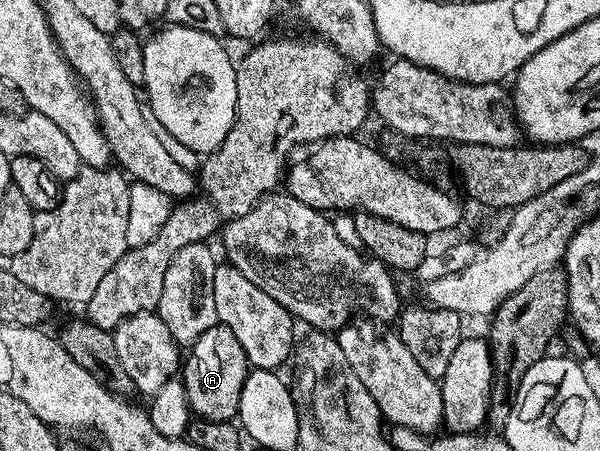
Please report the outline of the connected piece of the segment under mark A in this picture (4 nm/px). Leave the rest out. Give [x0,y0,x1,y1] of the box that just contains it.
[183,323,250,421]

